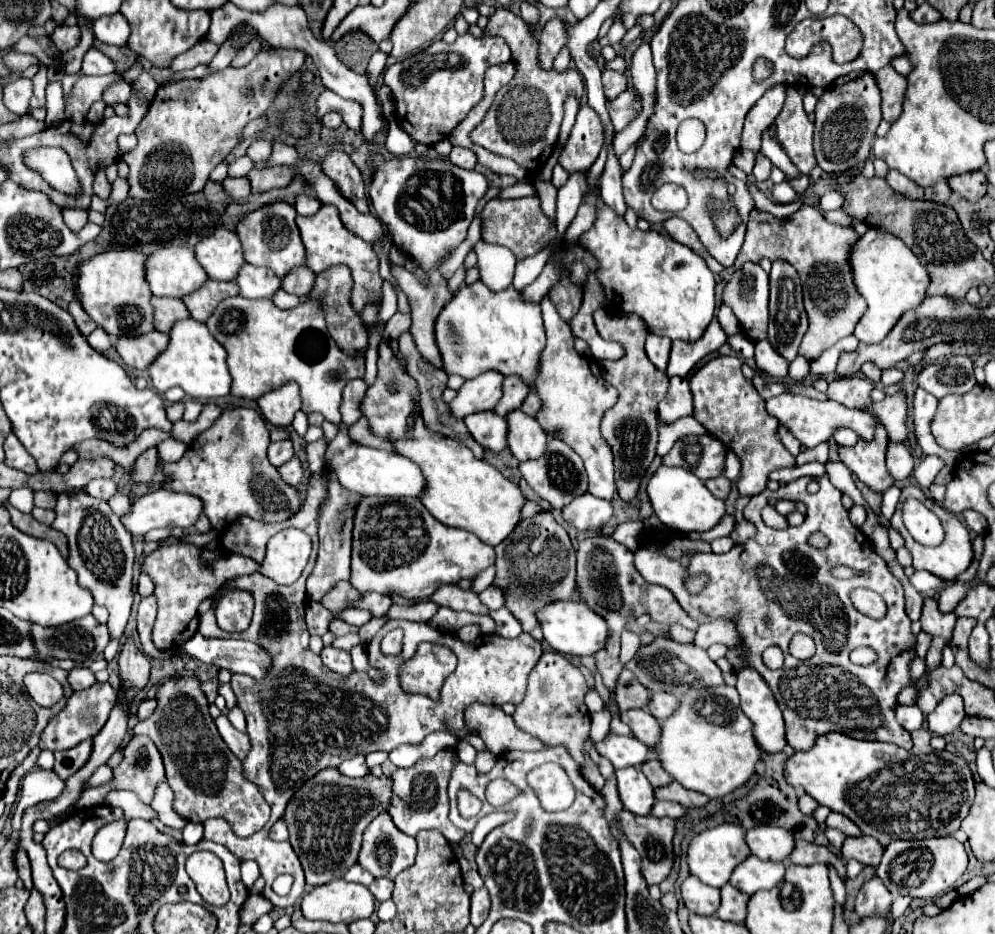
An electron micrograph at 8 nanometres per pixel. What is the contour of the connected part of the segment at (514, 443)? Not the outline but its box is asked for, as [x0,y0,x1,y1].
[508,409,548,461]

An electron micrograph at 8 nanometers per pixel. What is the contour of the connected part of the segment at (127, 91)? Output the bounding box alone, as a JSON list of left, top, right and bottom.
[104,79,132,105]

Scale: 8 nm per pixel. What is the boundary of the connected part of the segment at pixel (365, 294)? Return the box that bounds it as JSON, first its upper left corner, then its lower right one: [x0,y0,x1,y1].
[296,205,382,311]

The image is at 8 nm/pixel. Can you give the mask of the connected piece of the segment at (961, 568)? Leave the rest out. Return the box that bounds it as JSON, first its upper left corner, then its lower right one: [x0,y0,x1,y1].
[890,487,974,581]

